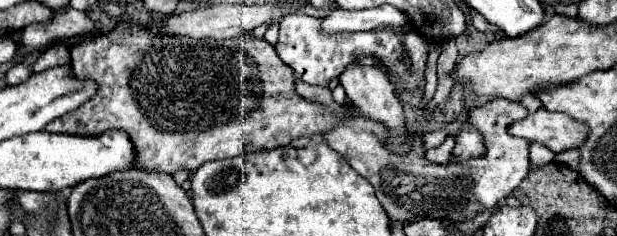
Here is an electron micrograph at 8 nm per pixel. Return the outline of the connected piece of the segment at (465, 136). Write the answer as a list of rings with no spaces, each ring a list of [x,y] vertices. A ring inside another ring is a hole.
[[[463,123],[463,129],[455,135],[455,147],[451,151],[453,155],[453,161],[467,161],[467,159],[473,159],[473,157],[481,157],[485,153],[485,147],[483,147],[483,137],[477,129],[469,127],[469,123]]]

